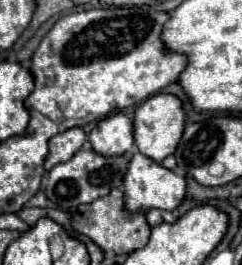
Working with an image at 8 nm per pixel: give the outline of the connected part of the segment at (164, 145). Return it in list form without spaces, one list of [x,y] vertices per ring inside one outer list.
[[[154,95],[146,99],[134,113],[134,143],[142,155],[160,163],[164,157],[176,151],[184,125],[186,125],[186,117],[182,103],[174,95]]]

